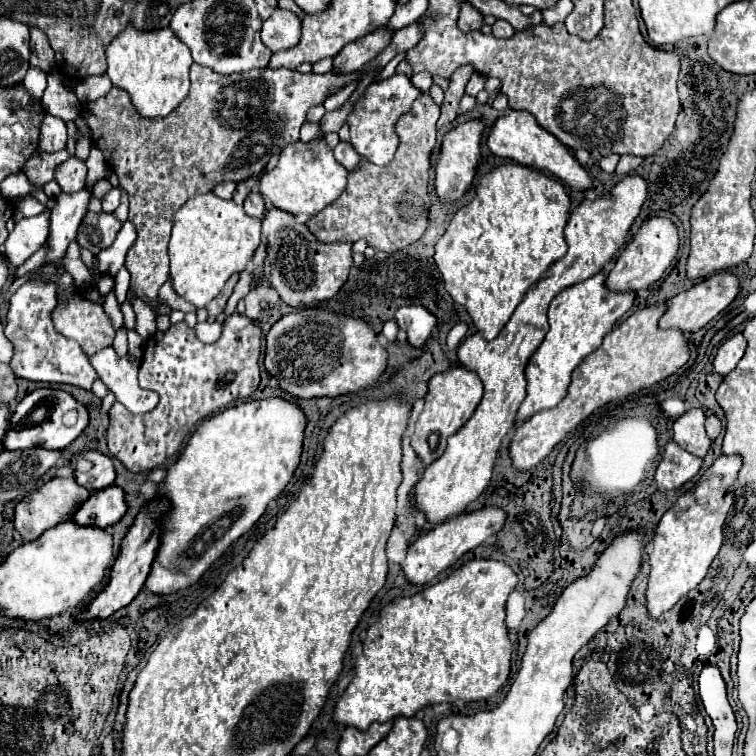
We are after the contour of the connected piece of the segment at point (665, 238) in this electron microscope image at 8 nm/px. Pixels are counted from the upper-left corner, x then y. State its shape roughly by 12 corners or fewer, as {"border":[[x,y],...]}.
{"border":[[648,218],[616,258],[610,290],[662,278],[680,248],[676,224]]}

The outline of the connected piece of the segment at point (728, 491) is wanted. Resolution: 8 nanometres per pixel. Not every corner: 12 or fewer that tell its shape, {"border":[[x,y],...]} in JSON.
{"border":[[720,456],[664,512],[648,616],[696,588],[722,546],[740,456]]}

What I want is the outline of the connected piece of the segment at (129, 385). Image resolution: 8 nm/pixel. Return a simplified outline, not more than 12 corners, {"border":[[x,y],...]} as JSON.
{"border":[[110,346],[88,360],[132,414],[156,408],[158,394],[138,386],[140,358]]}

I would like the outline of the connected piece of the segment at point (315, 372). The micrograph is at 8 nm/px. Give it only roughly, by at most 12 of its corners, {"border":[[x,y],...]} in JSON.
{"border":[[284,314],[264,364],[294,396],[372,388],[388,352],[366,322]]}

